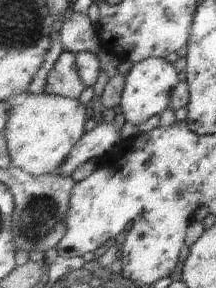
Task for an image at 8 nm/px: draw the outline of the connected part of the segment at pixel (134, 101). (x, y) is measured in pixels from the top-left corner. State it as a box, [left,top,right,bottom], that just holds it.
[120,57,179,125]

